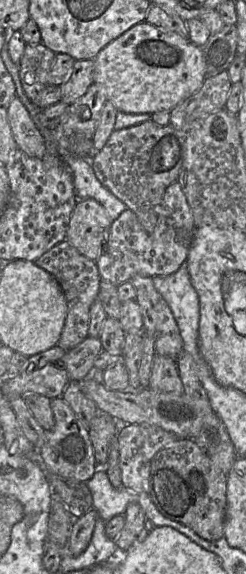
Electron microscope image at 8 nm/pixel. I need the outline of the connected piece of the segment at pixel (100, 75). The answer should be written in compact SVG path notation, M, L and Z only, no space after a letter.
M141 22L107 44L94 58L93 83L105 89L106 99L117 111L154 114L170 111L198 91L204 80L202 49L189 38Z

